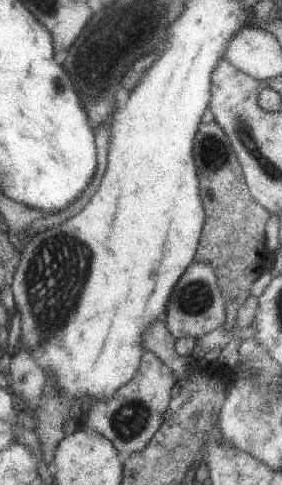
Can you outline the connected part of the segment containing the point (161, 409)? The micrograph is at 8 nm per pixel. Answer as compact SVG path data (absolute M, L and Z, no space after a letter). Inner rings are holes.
M146 350L138 375L116 391L112 399L92 404L85 417L87 429L108 437L123 457L144 451L154 435L158 434L162 423L165 423L176 386L174 371L156 353Z

